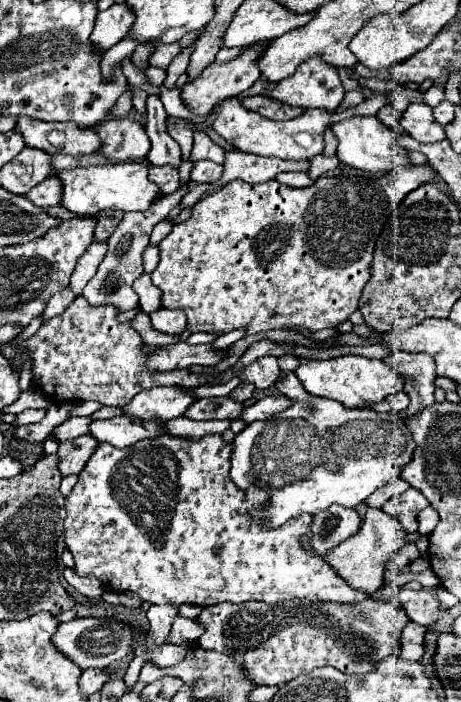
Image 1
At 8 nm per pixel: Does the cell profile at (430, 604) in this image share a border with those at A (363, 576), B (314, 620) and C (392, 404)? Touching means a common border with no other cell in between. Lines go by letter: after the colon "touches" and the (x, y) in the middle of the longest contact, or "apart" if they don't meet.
A: apart
B: touches (404, 610)
C: apart

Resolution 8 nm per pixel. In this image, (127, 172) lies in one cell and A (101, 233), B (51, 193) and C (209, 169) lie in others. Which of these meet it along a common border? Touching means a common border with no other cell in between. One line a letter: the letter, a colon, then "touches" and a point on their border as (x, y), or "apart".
A: touches (109, 211)
B: touches (62, 189)
C: apart

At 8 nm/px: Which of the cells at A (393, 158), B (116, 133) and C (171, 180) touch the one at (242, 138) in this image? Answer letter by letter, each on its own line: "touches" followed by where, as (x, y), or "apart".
A: touches (339, 121)
B: apart
C: apart

